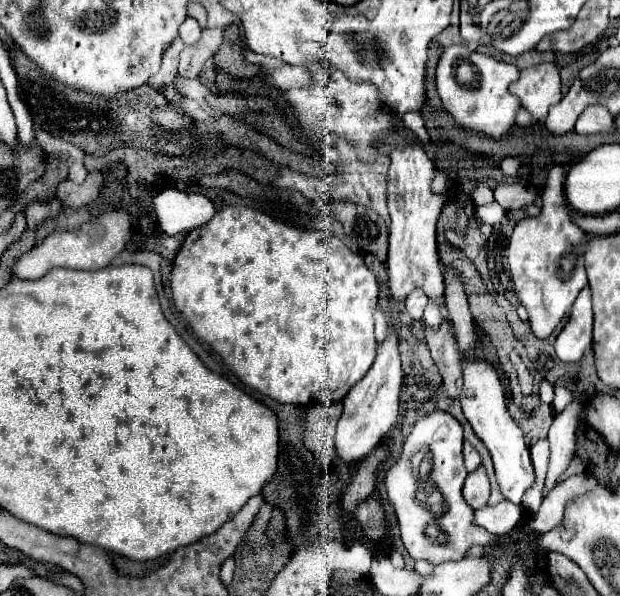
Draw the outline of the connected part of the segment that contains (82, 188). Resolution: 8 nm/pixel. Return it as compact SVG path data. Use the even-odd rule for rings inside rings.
M93 170L93 172L87 174L87 180L83 184L75 184L71 180L63 180L57 186L57 196L61 198L61 202L65 206L79 208L79 206L85 206L85 204L93 202L99 196L101 186L103 186L103 176L101 176L99 170Z

